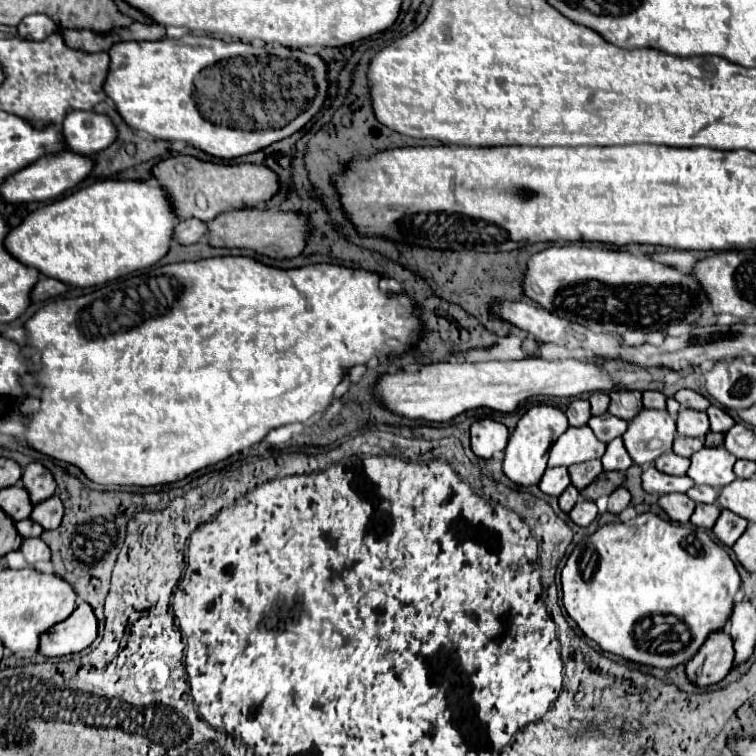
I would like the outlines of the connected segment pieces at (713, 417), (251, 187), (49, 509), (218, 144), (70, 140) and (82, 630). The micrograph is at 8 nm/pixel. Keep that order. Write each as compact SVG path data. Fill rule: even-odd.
M709 406L707 416L711 420L711 430L713 432L727 432L735 424L735 420L727 414L727 410L723 410L719 406Z
M177 156L173 158L173 166L163 166L155 164L153 166L153 176L157 178L159 184L167 186L167 194L173 206L173 212L179 220L187 218L197 218L201 222L209 222L215 216L227 212L227 210L239 210L239 208L257 208L263 206L277 190L279 190L279 180L273 170L267 166L257 166L257 164L215 164L215 162L201 162L197 158L189 156ZM197 194L203 194L207 200L207 208L201 210L197 206Z
M57 494L53 498L37 504L31 512L31 520L41 524L43 530L55 530L61 524L61 518L63 518L63 504Z
M185 34L179 40L165 38L155 42L119 42L109 50L109 56L111 56L111 66L103 90L115 102L117 112L121 114L121 118L127 122L129 128L143 130L151 134L155 140L169 140L169 142L183 140L193 148L223 160L239 158L243 154L263 150L269 144L291 136L321 110L323 100L327 96L325 62L315 54L305 54L303 50L285 48L281 44L265 44L263 48L253 48L251 44L243 44L243 42L225 44L205 34L199 36Z
M73 110L67 114L61 134L65 150L81 156L93 156L105 150L105 146L109 146L115 138L113 124L107 116L83 110Z
M81 602L61 624L41 636L39 652L43 656L67 656L85 650L97 638L97 618L89 604Z

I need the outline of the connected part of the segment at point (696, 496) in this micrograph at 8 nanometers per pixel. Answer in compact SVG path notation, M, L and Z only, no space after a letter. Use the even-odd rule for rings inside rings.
M693 486L687 494L695 502L703 502L703 504L717 504L717 498L719 498L719 490L711 486Z

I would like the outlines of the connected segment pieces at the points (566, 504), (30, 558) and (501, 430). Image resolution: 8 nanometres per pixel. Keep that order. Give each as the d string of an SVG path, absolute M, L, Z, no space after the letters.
M569 486L561 496L559 496L559 508L563 512L571 512L571 508L575 506L575 502L579 500L579 490L575 486Z
M29 538L21 544L19 548L27 560L27 564L35 564L35 562L49 562L51 560L51 550L47 544L43 544L41 538Z
M477 420L471 426L471 450L479 458L491 458L495 452L505 450L509 440L509 430L495 420Z

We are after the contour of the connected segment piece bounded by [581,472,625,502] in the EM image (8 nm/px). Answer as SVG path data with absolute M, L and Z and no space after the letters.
M603 472L597 480L593 480L585 490L581 490L581 496L585 500L595 502L601 496L609 496L617 486L621 486L625 480L623 472Z

